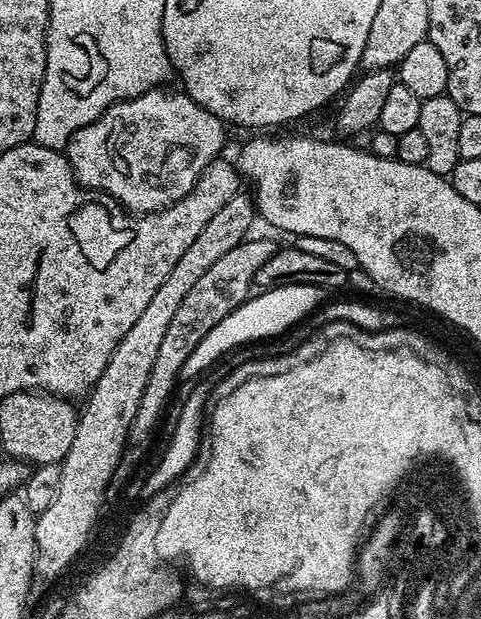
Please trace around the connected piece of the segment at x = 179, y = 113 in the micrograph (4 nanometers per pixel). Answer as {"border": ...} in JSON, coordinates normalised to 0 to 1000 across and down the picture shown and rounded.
{"border":[[[328,141],[272,163],[239,166],[216,176],[195,195],[181,199],[181,205],[148,218],[131,246],[143,255],[143,267],[168,300],[231,315],[268,342],[283,346],[345,338],[401,307],[420,276],[462,252],[472,204],[453,189],[439,186],[439,179],[414,173],[414,166],[405,166],[405,160],[391,157],[385,149],[343,147]]]}

